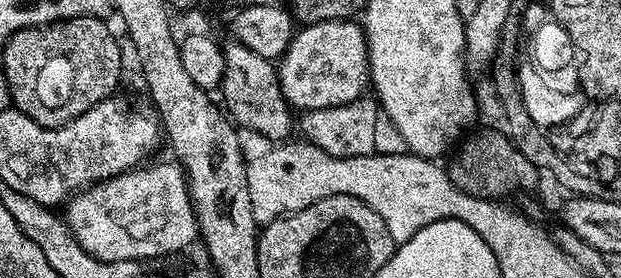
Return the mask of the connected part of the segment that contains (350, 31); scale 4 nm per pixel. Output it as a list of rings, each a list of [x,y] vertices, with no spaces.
[[[356,19],[323,20],[318,24],[304,25],[294,35],[289,49],[279,61],[279,79],[281,93],[294,109],[301,108],[302,113],[314,112],[320,108],[334,108],[358,100],[366,95],[370,87],[369,44],[365,40],[365,29]]]

